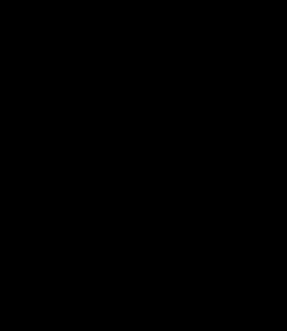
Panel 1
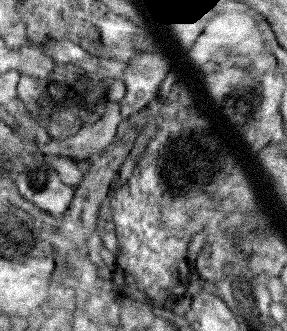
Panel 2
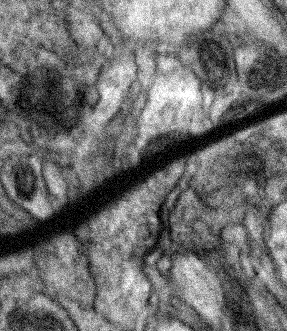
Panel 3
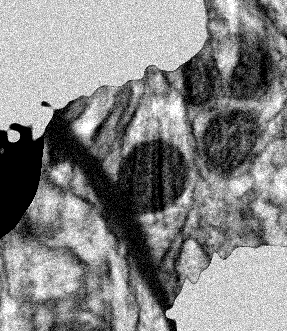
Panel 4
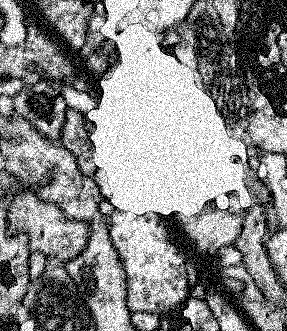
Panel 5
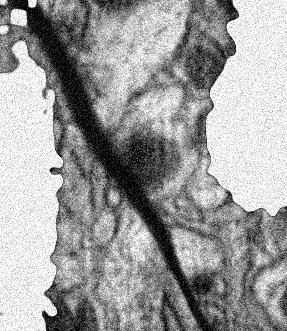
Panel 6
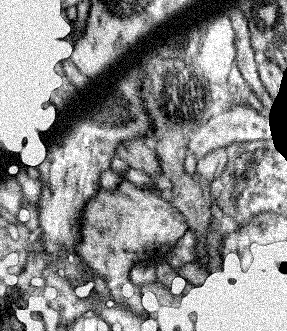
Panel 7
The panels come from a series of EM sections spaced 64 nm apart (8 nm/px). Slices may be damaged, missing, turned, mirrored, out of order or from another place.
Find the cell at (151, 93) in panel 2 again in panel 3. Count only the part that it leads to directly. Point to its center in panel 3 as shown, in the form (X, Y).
(119, 73)

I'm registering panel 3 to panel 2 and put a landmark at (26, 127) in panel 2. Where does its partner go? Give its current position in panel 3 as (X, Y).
(9, 125)

